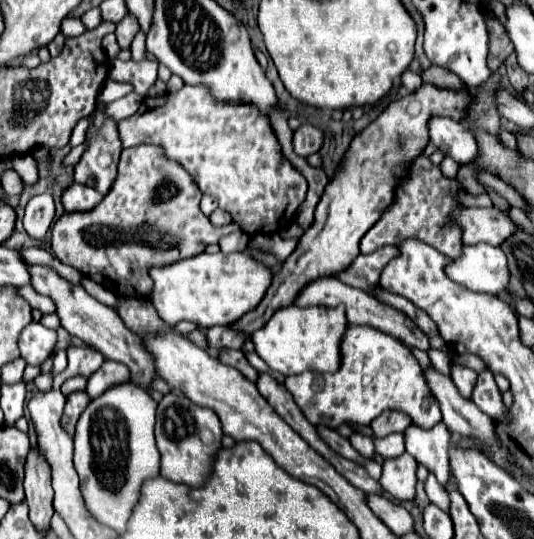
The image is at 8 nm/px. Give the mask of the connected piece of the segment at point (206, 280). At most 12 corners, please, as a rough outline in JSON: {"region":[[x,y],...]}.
{"region":[[245,252],[153,268],[165,322],[227,326],[273,270]]}

